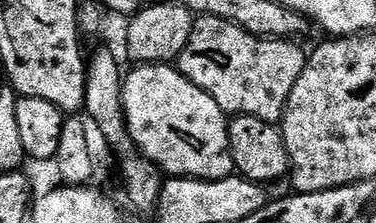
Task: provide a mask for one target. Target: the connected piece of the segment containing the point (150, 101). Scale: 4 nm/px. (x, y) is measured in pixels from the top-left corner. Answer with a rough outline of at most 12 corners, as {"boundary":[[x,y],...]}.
{"boundary":[[175,66],[120,85],[136,148],[168,177],[233,174],[226,112]]}

